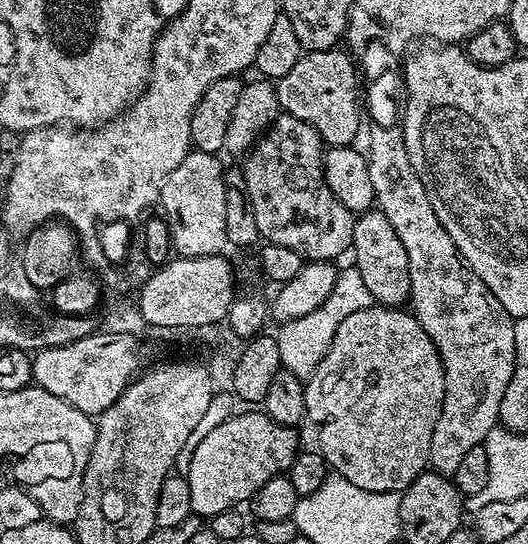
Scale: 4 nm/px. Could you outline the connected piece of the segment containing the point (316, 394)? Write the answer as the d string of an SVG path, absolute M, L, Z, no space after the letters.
M373 305L369 309L361 309L345 321L341 321L341 326L337 328L337 333L333 337L333 345L329 345L329 353L317 365L317 369L308 379L305 380L304 409L306 411L306 422L311 422L315 426L315 439L317 450L327 461L328 468L334 474L345 477L357 489L365 489L373 493L389 493L390 491L403 492L406 487L413 482L422 471L428 470L431 461L431 446L433 445L433 429L437 429L437 417L441 417L441 405L445 401L445 369L441 365L441 357L425 329L415 320L414 314L410 310L397 307L381 307Z

